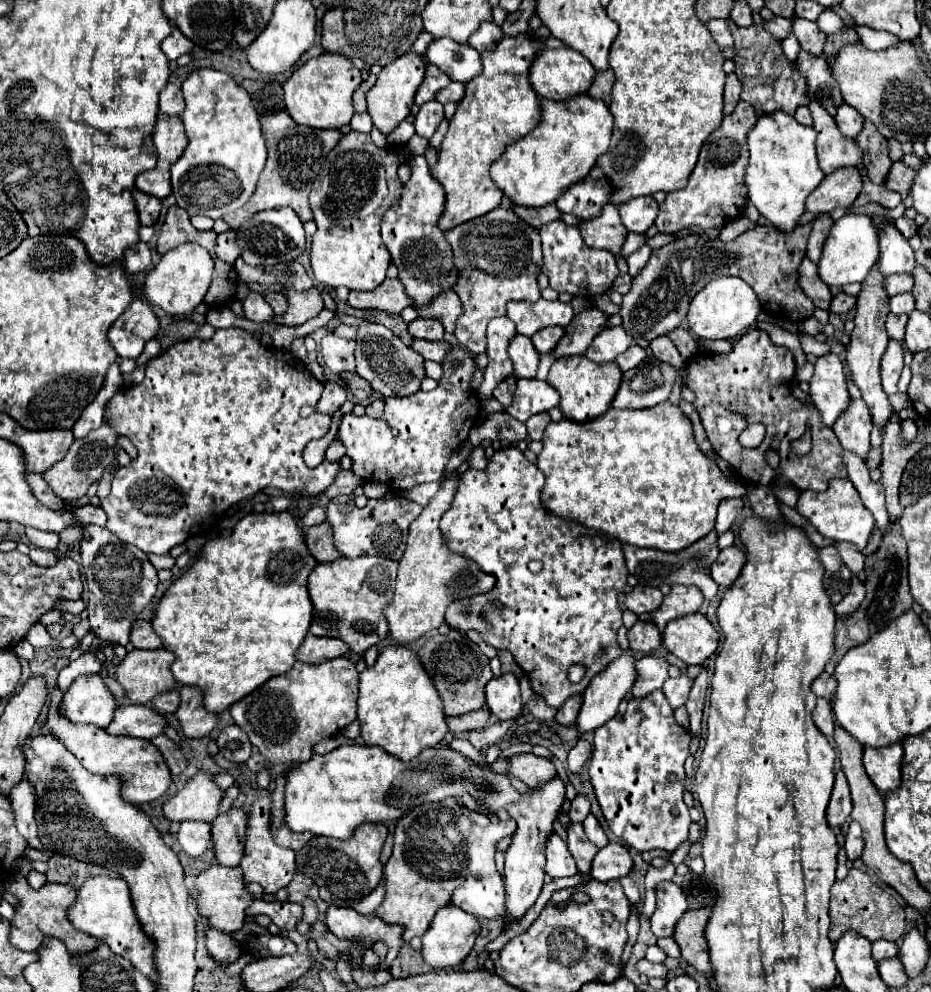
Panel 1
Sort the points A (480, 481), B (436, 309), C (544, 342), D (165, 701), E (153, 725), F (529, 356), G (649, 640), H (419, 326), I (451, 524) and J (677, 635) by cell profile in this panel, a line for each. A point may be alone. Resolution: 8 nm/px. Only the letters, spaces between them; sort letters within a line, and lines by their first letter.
A I
B
C
D
E
F
G
H
J

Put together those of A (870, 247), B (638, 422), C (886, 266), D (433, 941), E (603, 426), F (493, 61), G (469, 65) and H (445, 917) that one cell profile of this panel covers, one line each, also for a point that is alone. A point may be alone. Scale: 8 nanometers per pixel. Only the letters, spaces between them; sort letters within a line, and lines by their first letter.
A
B E
C
D H
F
G

